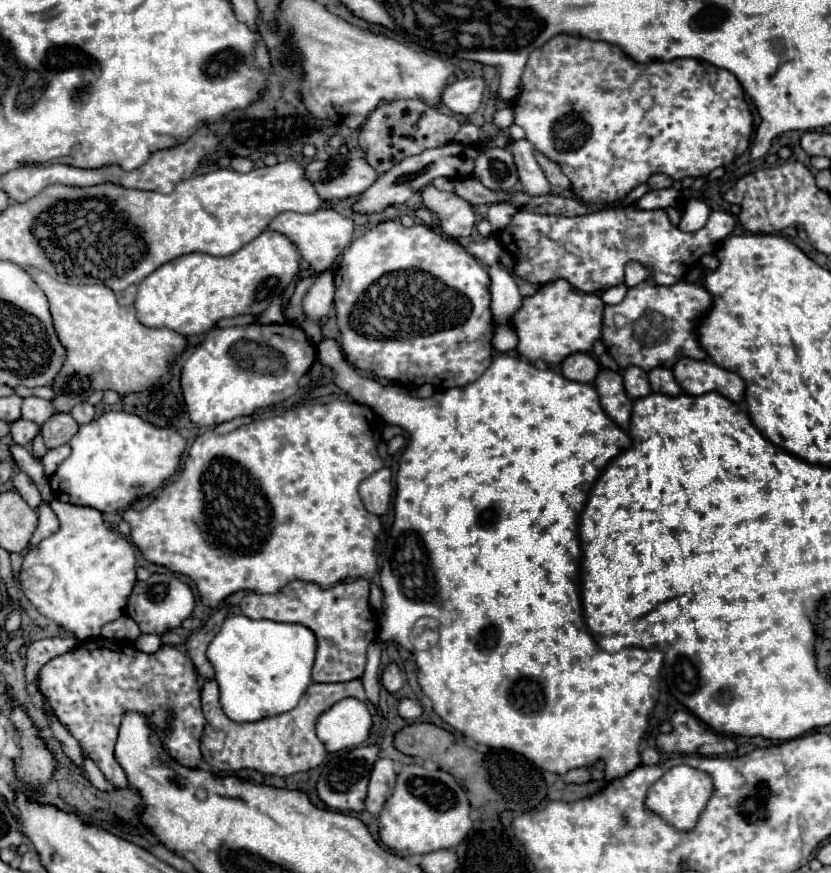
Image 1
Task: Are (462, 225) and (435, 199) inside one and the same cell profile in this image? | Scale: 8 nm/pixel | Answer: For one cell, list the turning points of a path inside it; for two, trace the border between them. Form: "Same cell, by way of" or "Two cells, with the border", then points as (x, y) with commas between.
Same cell, by way of (463, 209), (456, 205)

